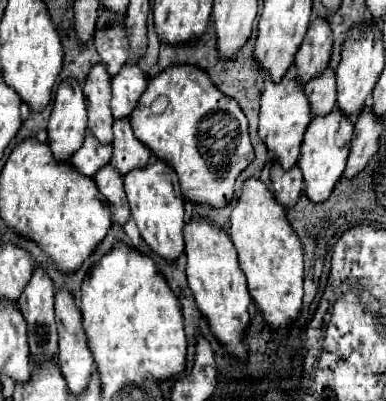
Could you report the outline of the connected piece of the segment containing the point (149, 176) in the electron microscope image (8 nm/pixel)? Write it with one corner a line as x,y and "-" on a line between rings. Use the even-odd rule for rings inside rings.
151,159
151,163
147,163
147,167
129,171
125,175
125,193
127,193
131,213
135,217
135,223
139,227
145,243
157,255
165,257
167,261
175,261
185,249
183,235
181,235
181,229
185,225
183,195
181,195
181,187
179,187
175,169
163,159

